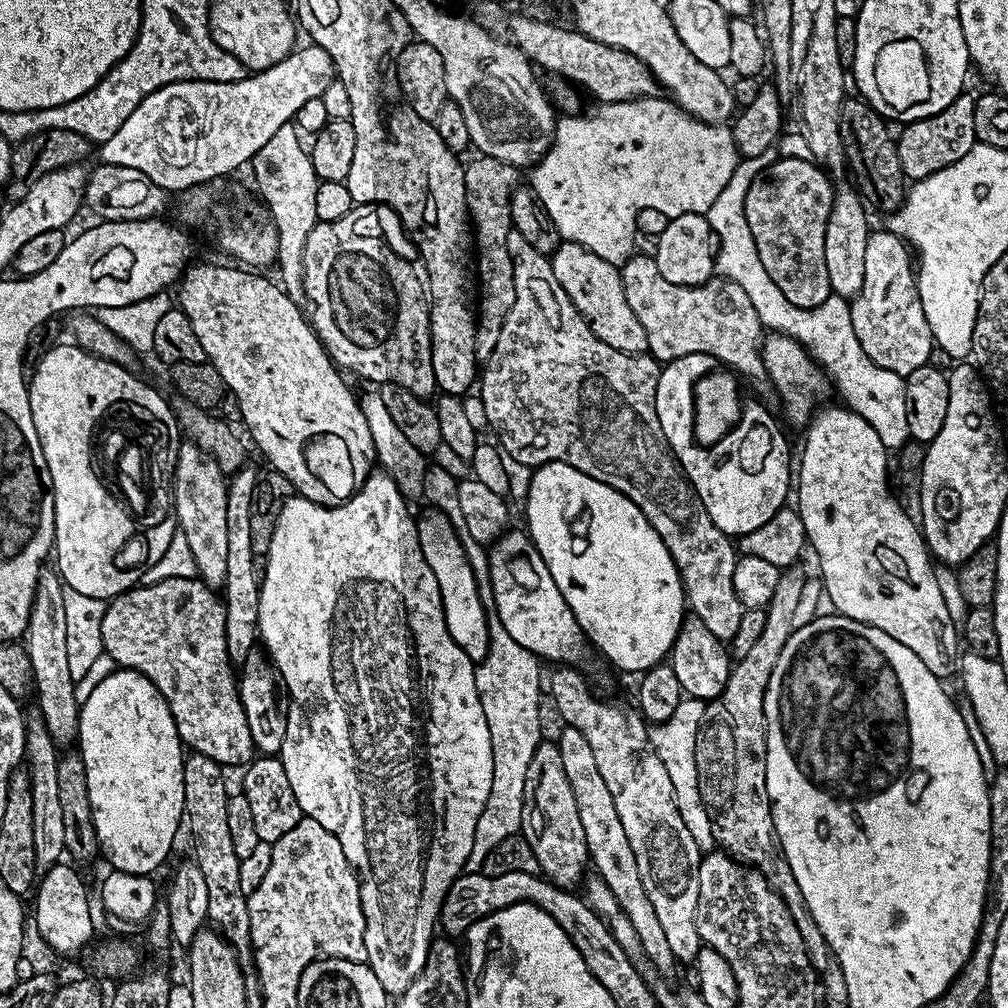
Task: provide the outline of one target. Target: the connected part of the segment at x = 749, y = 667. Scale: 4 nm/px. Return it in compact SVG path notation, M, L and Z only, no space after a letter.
M793 566L781 571L778 586L774 589L774 598L770 598L764 613L766 626L762 626L762 638L746 653L746 658L736 660L732 673L716 700L704 705L704 717L697 732L696 753L698 793L709 815L713 838L724 852L743 865L756 869L769 881L774 891L784 899L790 914L806 942L810 962L818 974L828 972L828 984L834 988L838 998L844 996L844 976L834 966L834 953L822 938L818 922L802 898L790 866L780 851L780 842L776 839L776 827L772 817L772 803L766 790L766 714L764 699L770 674L778 663L778 654L786 646L793 628L797 627L796 611L804 600L804 576L799 567Z

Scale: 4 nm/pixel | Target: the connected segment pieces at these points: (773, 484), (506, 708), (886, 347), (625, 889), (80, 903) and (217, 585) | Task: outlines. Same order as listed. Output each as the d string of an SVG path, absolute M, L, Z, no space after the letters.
M702 352L667 361L656 391L656 413L662 434L702 506L706 506L706 514L710 514L718 530L725 532L729 538L739 538L770 522L770 518L785 507L787 500L784 499L790 496L794 468L788 465L788 440L776 425L771 411L748 412L748 416L744 416L744 424L740 424L740 428L736 428L736 432L732 432L720 448L712 448L712 452L704 453L704 448L695 448L692 432L688 432L688 428L692 428L692 380L712 367L713 357Z
M494 614L489 615L488 649L486 650L486 658L476 664L476 685L478 686L478 698L482 702L482 714L486 714L486 726L490 726L490 746L494 750L494 782L490 782L490 798L486 798L486 806L478 818L478 826L474 834L471 863L476 866L483 865L486 854L490 854L490 850L494 850L494 846L498 846L498 842L502 842L502 838L510 838L520 832L520 823L522 822L522 798L526 790L526 770L530 767L530 758L534 758L534 750L538 750L538 746L542 743L542 736L540 736L540 688L542 692L540 667L542 667L540 657L533 654L530 650L526 650L526 646L518 646L518 642L514 642L514 638L510 638L510 634L506 634L506 626L502 626L500 619Z
M876 231L869 235L864 286L855 295L850 305L854 334L857 336L862 350L879 367L907 378L911 372L918 370L933 359L931 356L932 352L934 353L934 341L930 326L926 322L926 314L922 310L920 295L916 289L916 277L913 269L908 269L908 252L904 249L903 244L905 241L899 235L897 236L892 232Z
M571 726L561 727L558 743L562 754L562 767L566 770L566 778L574 790L574 802L578 802L578 818L582 818L582 830L586 834L588 858L595 875L610 886L614 898L618 898L618 906L630 918L642 946L654 962L661 976L671 977L671 972L678 968L676 955L666 943L666 933L658 922L658 913L654 910L650 898L646 894L646 886L642 886L642 877L638 871L638 861L634 858L634 850L626 838L626 830L622 826L622 818L618 818L618 809L614 807L614 797L606 787L606 781L598 770L598 762L590 750L590 742L582 735L582 730Z
M61 862L43 869L34 888L36 928L41 938L56 952L80 952L92 936L92 904L88 901L88 890L71 867L76 869L71 863Z
M193 442L181 443L176 459L176 468L172 472L172 506L178 529L186 536L187 545L196 563L199 579L213 590L223 589L226 578L226 498L228 486L226 475L216 464L217 461L205 449Z

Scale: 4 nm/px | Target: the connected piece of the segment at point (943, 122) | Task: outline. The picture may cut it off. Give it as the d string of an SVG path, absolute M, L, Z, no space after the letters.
M962 94L953 104L946 106L946 110L942 110L930 118L913 120L901 127L904 129L901 130L900 136L898 134L895 143L900 159L901 173L909 181L915 182L933 176L935 172L940 172L961 160L971 148L976 147L978 143L974 130L976 96L968 95Z

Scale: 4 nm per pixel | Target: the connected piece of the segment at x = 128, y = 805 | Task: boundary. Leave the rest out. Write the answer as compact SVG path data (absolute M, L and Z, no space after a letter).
M117 667L98 686L94 686L94 694L83 697L80 705L80 731L78 733L78 753L84 760L86 770L86 786L89 787L90 810L92 811L94 830L97 831L99 855L112 863L111 867L117 872L138 874L139 876L152 876L155 868L164 864L164 859L172 852L172 843L176 840L176 831L182 828L184 820L184 758L185 749L180 742L180 735L174 726L174 714L170 714L170 706L166 698L162 698L160 691L141 672L132 668Z

